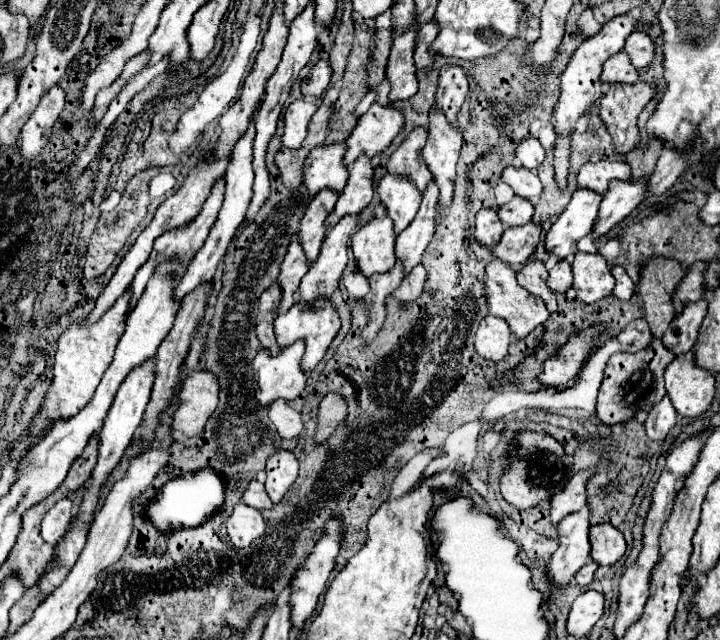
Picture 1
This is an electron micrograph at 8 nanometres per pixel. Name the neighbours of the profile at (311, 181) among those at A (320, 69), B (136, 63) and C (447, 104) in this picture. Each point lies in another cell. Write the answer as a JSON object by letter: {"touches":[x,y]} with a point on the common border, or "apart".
{"A":"apart","B":"apart","C":"apart"}

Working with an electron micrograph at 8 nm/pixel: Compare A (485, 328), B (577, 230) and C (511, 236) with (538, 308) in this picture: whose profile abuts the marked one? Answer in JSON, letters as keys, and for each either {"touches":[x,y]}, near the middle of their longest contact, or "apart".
{"A":{"touches":[504,321]},"B":"apart","C":{"touches":[504,262]}}

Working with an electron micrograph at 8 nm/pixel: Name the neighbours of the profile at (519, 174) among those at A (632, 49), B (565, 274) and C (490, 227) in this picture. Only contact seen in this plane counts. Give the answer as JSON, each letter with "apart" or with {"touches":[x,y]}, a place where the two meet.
{"A":"apart","B":"apart","C":"apart"}

